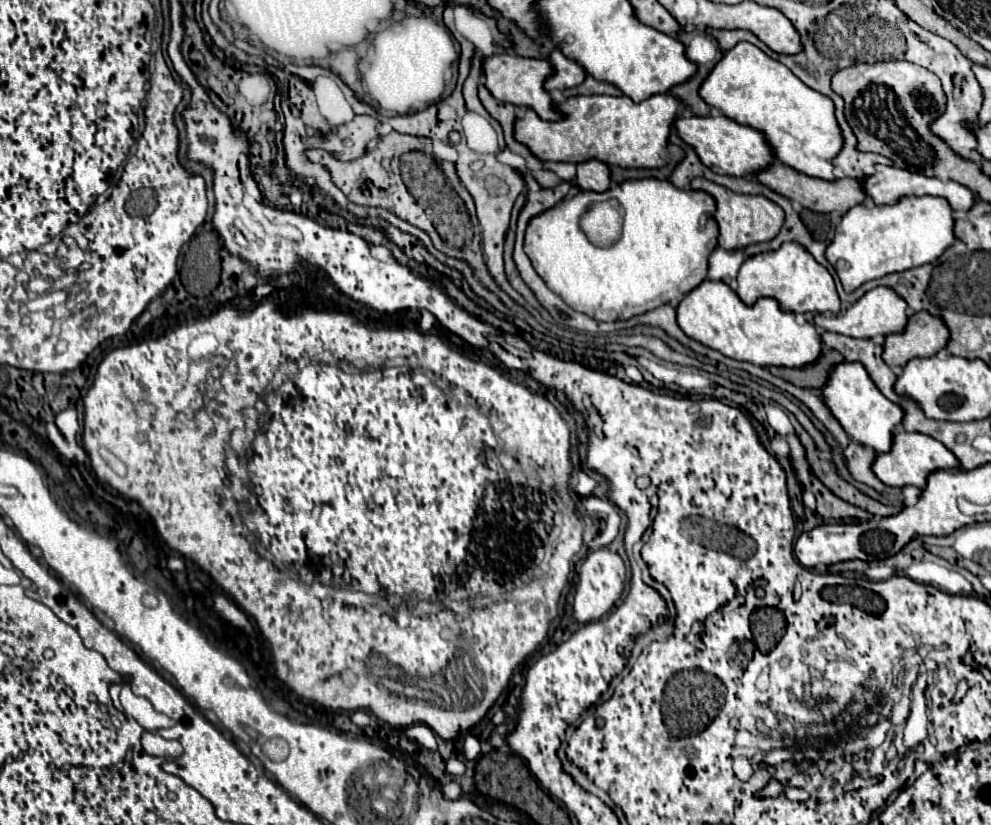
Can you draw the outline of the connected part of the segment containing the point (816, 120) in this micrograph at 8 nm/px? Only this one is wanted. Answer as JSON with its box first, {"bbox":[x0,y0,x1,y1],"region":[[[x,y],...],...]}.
{"bbox":[701,43,843,181],"region":[[[737,43],[723,55],[701,85],[701,97],[737,123],[755,127],[767,135],[775,159],[811,177],[835,181],[833,159],[843,149],[843,133],[829,97],[809,89],[781,61],[771,59],[751,43]]]}

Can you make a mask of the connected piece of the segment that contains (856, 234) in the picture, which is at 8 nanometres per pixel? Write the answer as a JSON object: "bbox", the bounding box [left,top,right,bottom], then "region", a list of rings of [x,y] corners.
{"bbox":[825,197,955,293],"region":[[[905,197],[897,205],[873,205],[873,201],[865,201],[865,203],[855,205],[843,215],[841,223],[835,227],[833,241],[827,247],[825,255],[827,255],[827,261],[835,267],[843,283],[843,289],[851,293],[871,279],[879,279],[889,273],[907,271],[919,265],[935,263],[941,257],[941,253],[945,253],[945,249],[949,249],[955,241],[953,225],[955,225],[953,209],[949,201],[941,197]]]}

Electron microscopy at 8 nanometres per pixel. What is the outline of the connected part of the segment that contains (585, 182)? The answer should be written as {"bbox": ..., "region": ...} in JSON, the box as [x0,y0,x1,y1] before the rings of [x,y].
{"bbox":[577,161,611,193],"region":[[[583,161],[577,165],[577,185],[585,191],[603,193],[611,185],[609,165],[603,161]]]}

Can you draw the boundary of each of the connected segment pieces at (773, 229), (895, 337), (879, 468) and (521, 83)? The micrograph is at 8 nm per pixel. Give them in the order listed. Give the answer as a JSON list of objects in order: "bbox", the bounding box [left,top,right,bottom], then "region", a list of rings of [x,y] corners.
[{"bbox":[691,177,785,251],"region":[[[697,177],[691,181],[691,189],[701,189],[709,195],[715,197],[717,201],[717,211],[715,211],[715,219],[719,223],[719,245],[727,251],[733,251],[733,249],[745,249],[747,245],[751,243],[761,243],[761,241],[771,241],[783,227],[783,221],[785,221],[785,213],[783,209],[769,201],[767,197],[761,197],[761,195],[739,195],[739,193],[733,193],[729,189],[725,189],[723,185],[717,185],[709,179],[703,179],[703,177]]]},{"bbox":[883,311,949,365],"region":[[[919,311],[909,317],[905,333],[891,333],[885,337],[883,359],[887,365],[905,365],[915,357],[931,357],[945,349],[949,341],[949,329],[941,317],[933,317],[927,311]]]},{"bbox":[873,429,959,487],"region":[[[897,429],[895,439],[893,439],[893,447],[889,453],[883,453],[875,459],[873,463],[873,471],[875,475],[891,487],[905,487],[905,485],[915,485],[915,487],[925,487],[925,481],[929,477],[929,473],[935,471],[951,471],[951,469],[959,469],[959,461],[953,455],[953,451],[949,451],[941,441],[923,435],[923,433],[907,433],[903,429]]]},{"bbox":[483,53,561,121],"region":[[[495,53],[493,57],[483,61],[485,71],[485,87],[491,91],[491,95],[499,101],[517,105],[517,107],[529,107],[533,109],[541,119],[545,121],[557,121],[561,119],[561,113],[557,113],[555,103],[545,89],[545,81],[553,75],[553,65],[543,59],[529,59],[515,53]]]}]

